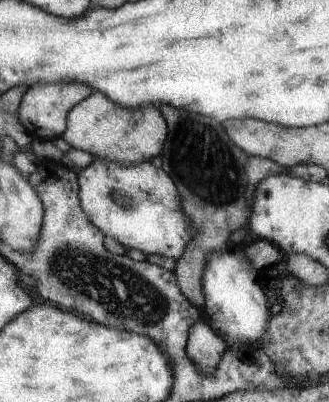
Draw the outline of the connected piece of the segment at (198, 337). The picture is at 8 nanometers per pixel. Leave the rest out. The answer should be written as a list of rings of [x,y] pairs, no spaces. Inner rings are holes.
[[[196,320],[188,328],[187,353],[188,357],[196,363],[196,366],[204,373],[216,368],[219,353],[225,352],[225,341],[219,332],[215,331],[207,321]]]

